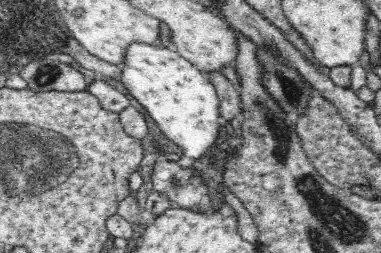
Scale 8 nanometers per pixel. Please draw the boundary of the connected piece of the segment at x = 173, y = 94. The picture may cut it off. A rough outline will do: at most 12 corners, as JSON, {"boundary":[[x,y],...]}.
{"boundary":[[127,44],[119,84],[184,151],[212,146],[207,73],[173,47]]}

